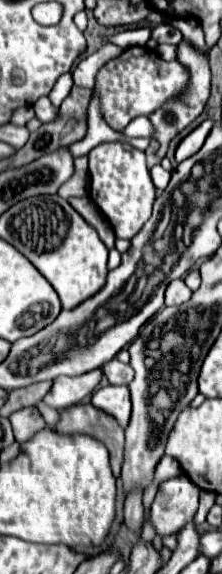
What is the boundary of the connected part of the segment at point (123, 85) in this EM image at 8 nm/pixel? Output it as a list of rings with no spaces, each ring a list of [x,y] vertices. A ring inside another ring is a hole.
[[[127,47],[97,73],[95,89],[101,93],[101,111],[109,127],[123,131],[135,117],[151,115],[167,101],[177,99],[189,85],[189,71],[179,61],[163,61],[157,51],[147,47]]]

